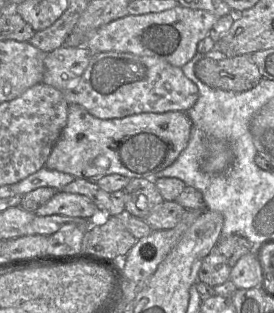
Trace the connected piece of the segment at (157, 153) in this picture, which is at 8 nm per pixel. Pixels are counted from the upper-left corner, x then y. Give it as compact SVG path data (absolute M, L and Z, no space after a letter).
M78 104L69 106L68 119L45 167L75 178L119 174L129 179L150 178L167 168L188 145L192 121L186 112L139 113L116 119L99 119Z

